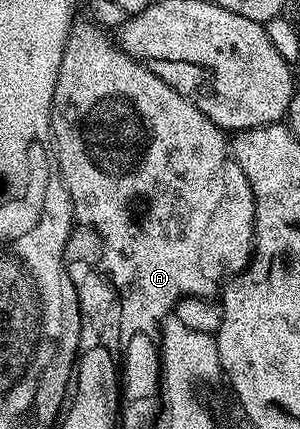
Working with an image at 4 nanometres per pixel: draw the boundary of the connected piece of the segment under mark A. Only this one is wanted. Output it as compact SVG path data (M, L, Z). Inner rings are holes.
M79 16L71 23L69 36L65 40L65 52L61 56L61 68L57 72L57 84L53 88L51 105L51 137L53 139L53 158L57 163L57 173L63 180L63 186L71 197L71 208L76 223L92 226L103 241L103 266L106 277L119 291L121 308L157 308L161 312L172 313L173 307L181 298L214 297L226 281L245 270L252 261L255 232L255 198L251 187L243 182L231 198L237 204L226 216L221 214L227 196L227 162L229 166L229 138L219 129L209 116L205 116L185 96L178 94L165 80L161 80L143 63L131 58L111 38L106 29L90 17Z

